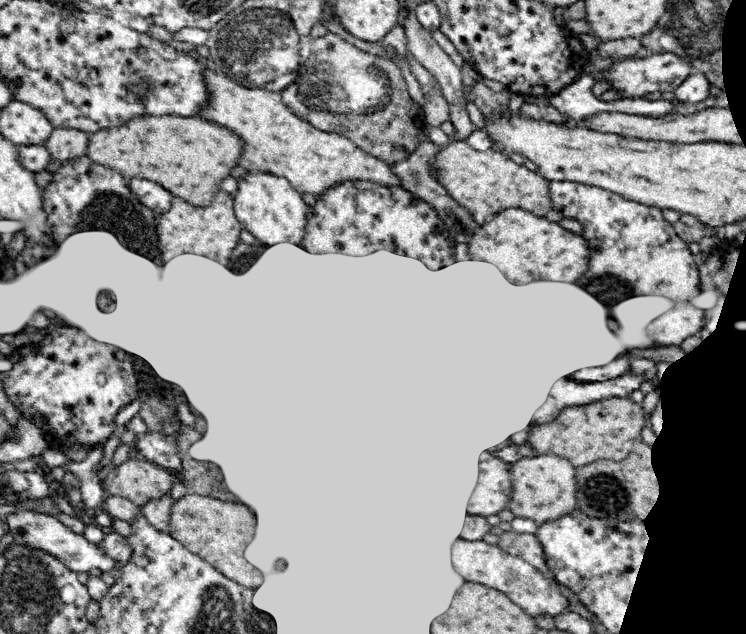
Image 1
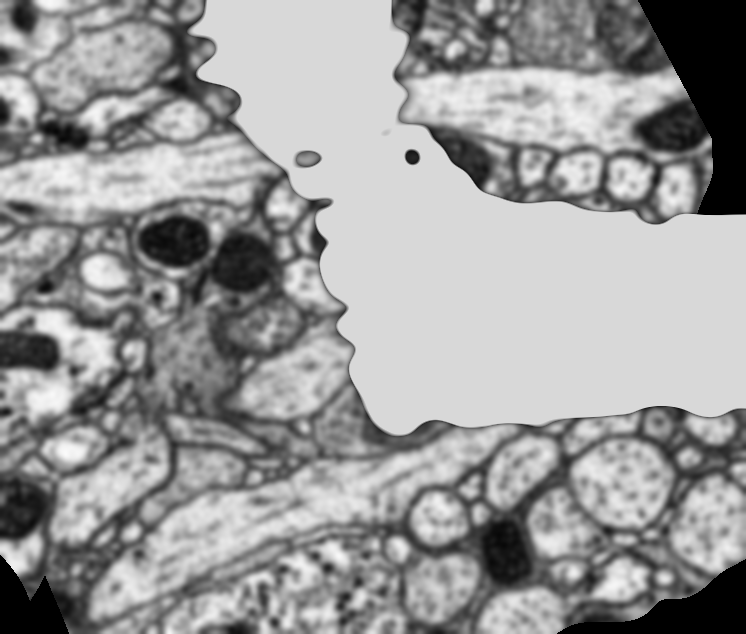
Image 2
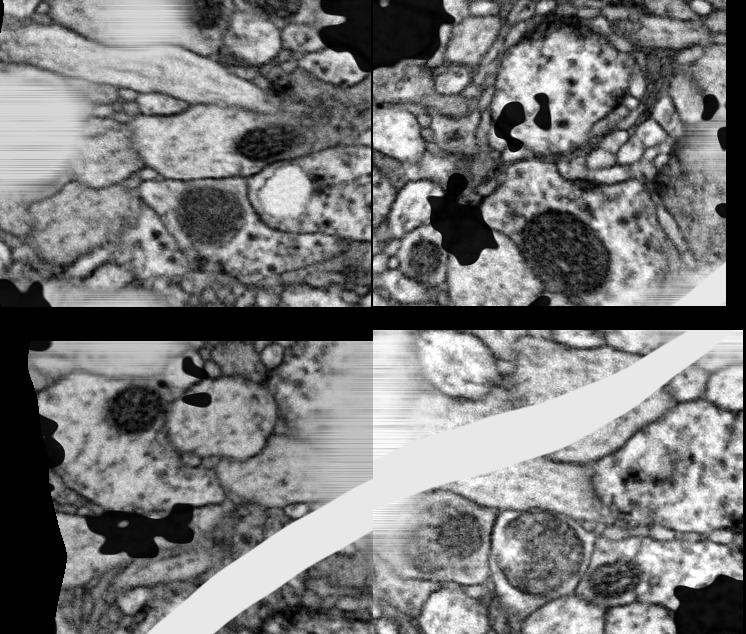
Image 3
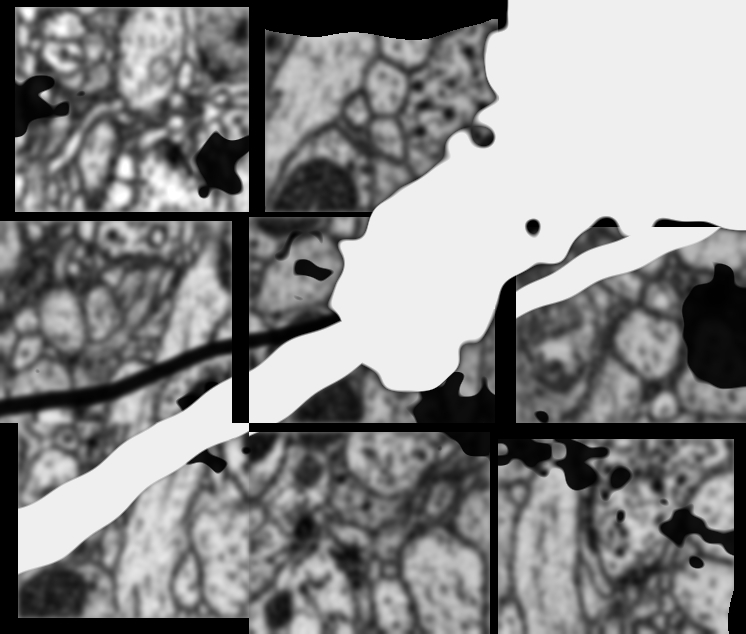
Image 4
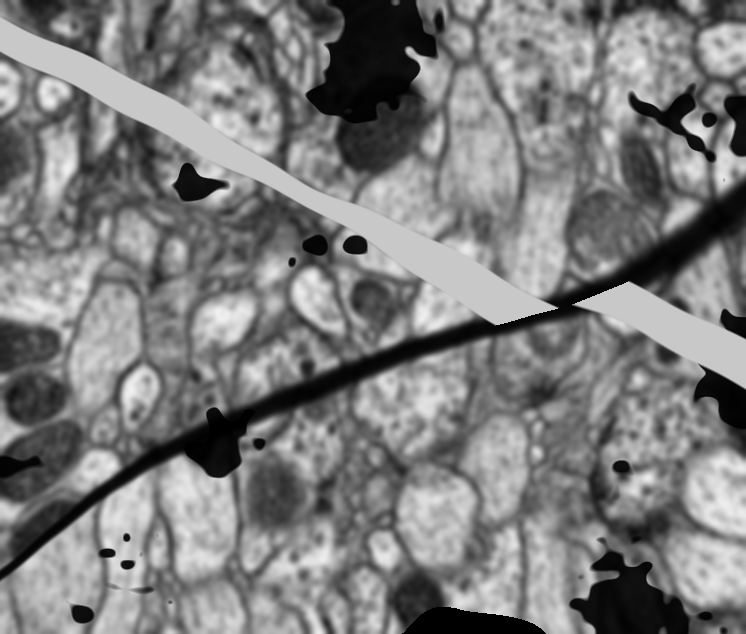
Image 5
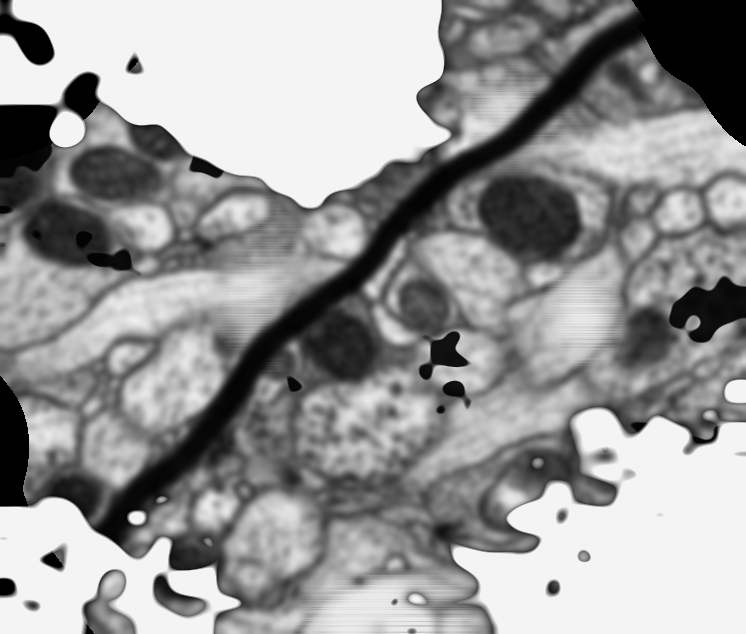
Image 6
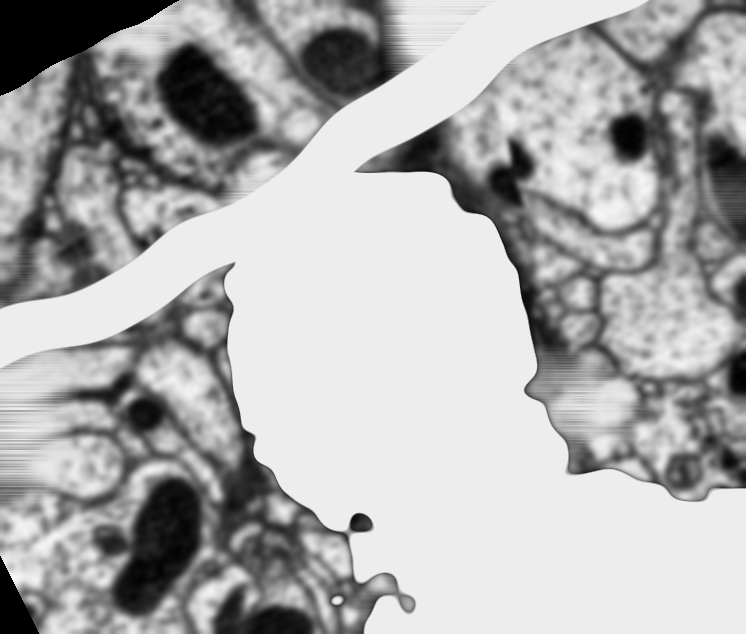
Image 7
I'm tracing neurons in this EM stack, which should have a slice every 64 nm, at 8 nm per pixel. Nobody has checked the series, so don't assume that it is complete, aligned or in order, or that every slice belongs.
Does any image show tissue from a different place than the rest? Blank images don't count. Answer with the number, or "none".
7

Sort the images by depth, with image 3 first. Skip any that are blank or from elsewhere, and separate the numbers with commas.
3, 5, 1, 6, 4, 2

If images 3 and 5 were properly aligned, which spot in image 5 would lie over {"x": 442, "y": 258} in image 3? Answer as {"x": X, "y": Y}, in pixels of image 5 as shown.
{"x": 371, "y": 279}

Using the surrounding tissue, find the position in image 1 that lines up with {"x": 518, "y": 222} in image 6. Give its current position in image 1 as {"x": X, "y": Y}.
{"x": 132, "y": 241}

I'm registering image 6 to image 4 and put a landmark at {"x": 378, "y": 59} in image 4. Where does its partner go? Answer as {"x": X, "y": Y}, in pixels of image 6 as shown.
{"x": 695, "y": 192}

